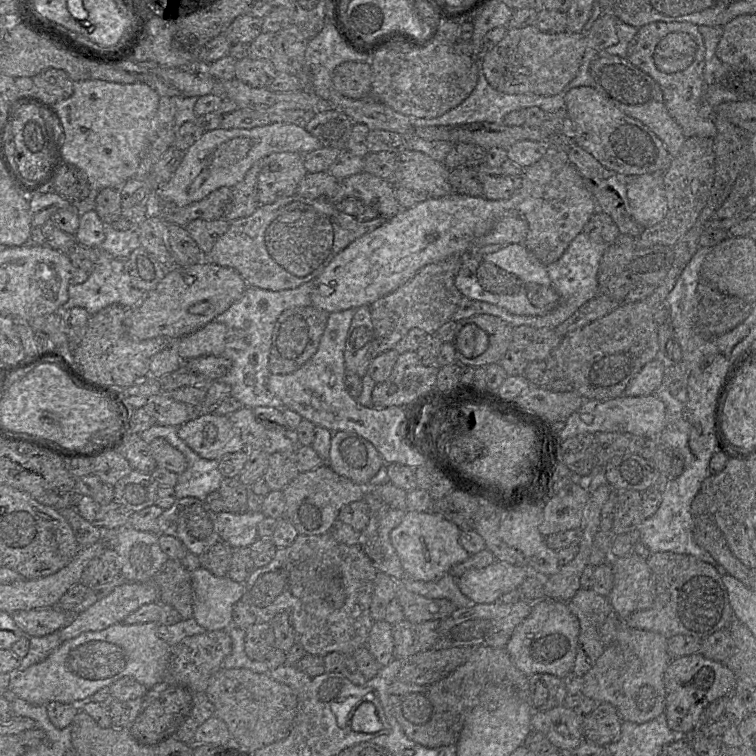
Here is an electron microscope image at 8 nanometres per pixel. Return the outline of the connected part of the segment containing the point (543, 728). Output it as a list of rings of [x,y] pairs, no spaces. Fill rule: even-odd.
[[[563,705],[531,716],[532,730],[542,733],[563,754],[570,753],[584,740],[582,724],[583,715]]]

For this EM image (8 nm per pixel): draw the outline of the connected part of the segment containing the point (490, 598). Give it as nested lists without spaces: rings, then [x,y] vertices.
[[[496,560],[494,563],[484,568],[470,569],[466,571],[463,575],[457,578],[457,585],[461,592],[476,604],[490,604],[495,603],[503,594],[517,589],[518,586],[528,577],[528,575],[530,575],[530,568],[528,567],[527,562],[525,566],[516,566],[505,561]]]

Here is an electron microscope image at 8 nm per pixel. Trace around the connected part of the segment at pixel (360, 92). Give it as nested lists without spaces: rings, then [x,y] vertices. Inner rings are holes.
[[[345,61],[339,64],[333,71],[332,83],[340,94],[348,98],[372,97],[370,61]]]

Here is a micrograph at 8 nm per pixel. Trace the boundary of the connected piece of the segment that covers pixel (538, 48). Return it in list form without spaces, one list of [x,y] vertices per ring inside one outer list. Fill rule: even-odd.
[[[534,25],[510,28],[498,44],[483,52],[480,71],[490,86],[499,92],[553,96],[577,75],[586,50],[586,36],[582,32],[545,33]]]

